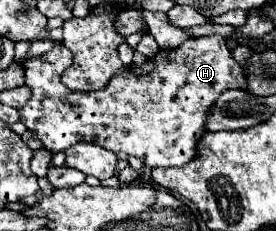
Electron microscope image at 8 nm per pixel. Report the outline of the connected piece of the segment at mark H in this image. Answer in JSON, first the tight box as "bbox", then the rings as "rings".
{"bbox":[19,35,247,167],"rings":[[[221,35],[195,37],[187,39],[175,49],[159,51],[151,59],[141,65],[127,65],[119,69],[119,79],[111,79],[103,89],[91,91],[87,95],[79,95],[77,91],[69,91],[59,81],[61,73],[71,65],[71,51],[61,45],[55,47],[41,57],[35,57],[25,63],[25,85],[31,89],[31,99],[25,107],[19,109],[19,121],[33,131],[45,149],[51,153],[69,149],[71,145],[85,141],[97,143],[113,153],[127,153],[139,157],[147,167],[181,167],[195,159],[197,143],[203,137],[205,119],[219,99],[219,93],[227,89],[245,89],[247,81],[243,81],[243,69],[233,59],[227,39]]]}

